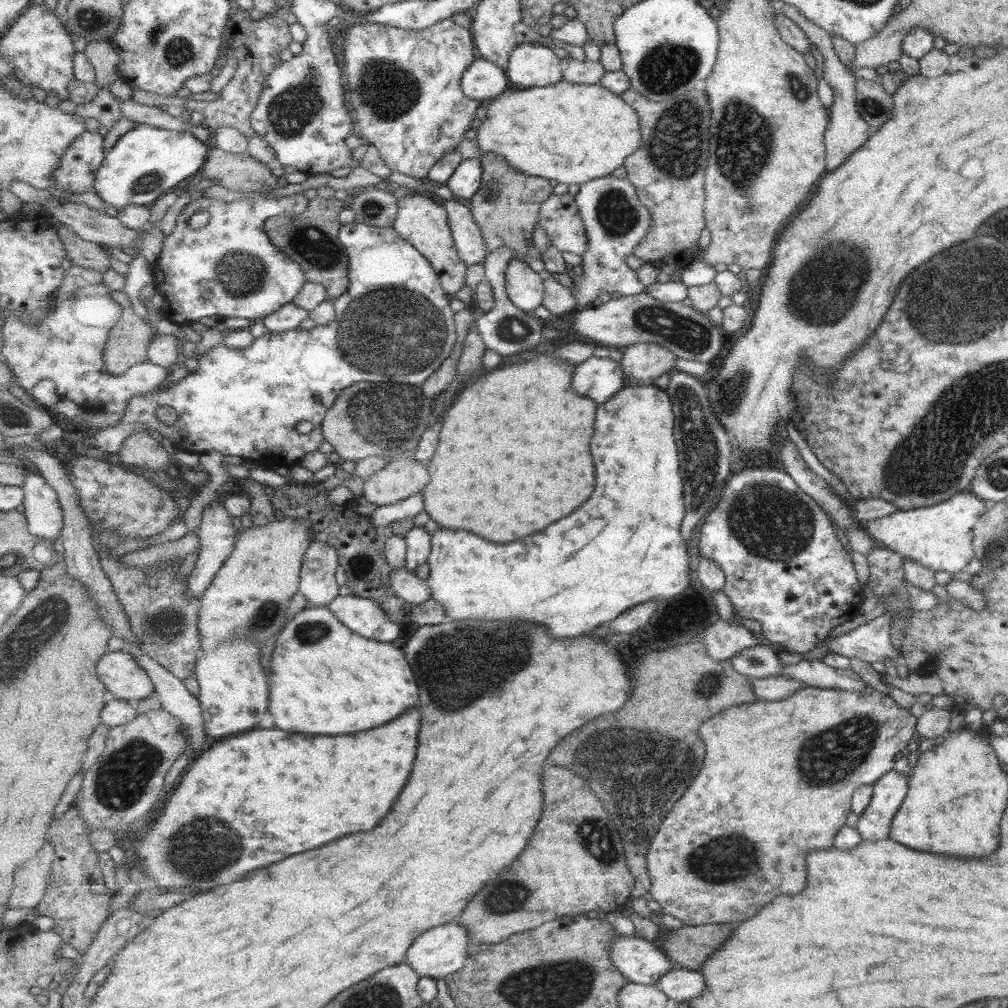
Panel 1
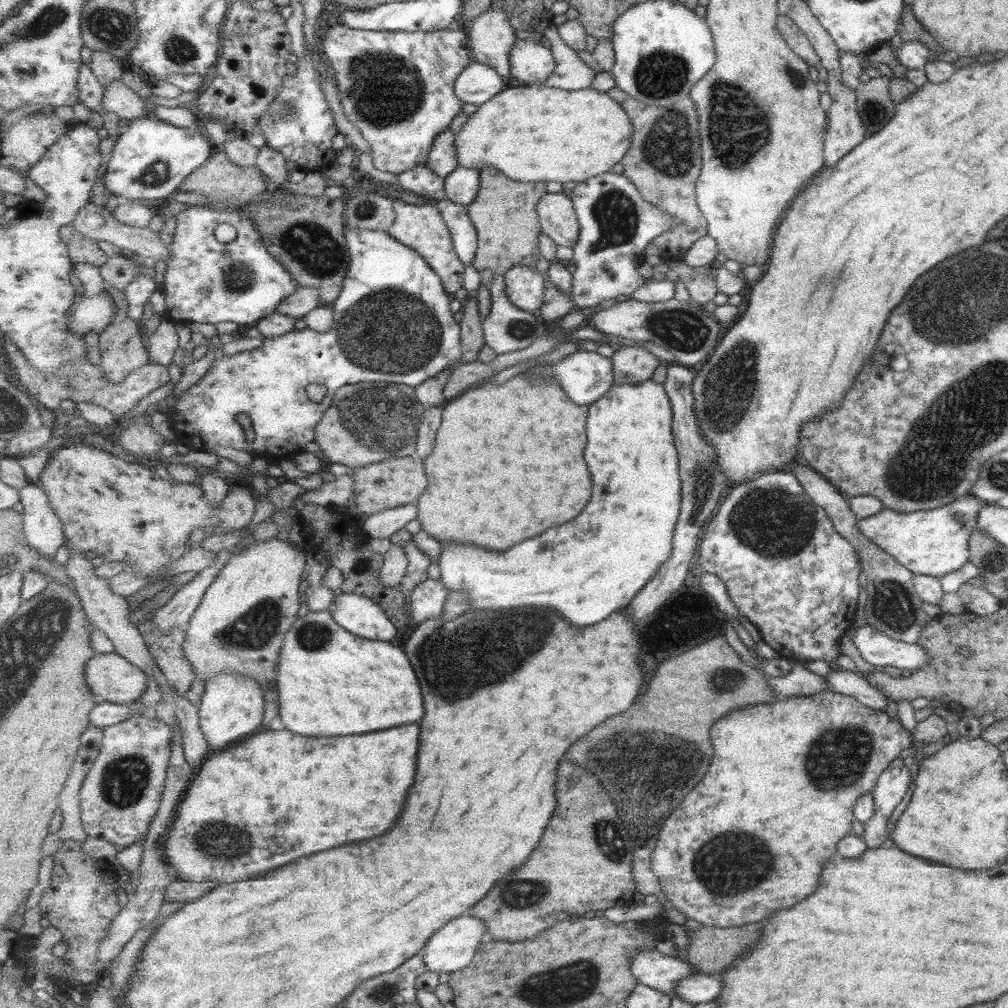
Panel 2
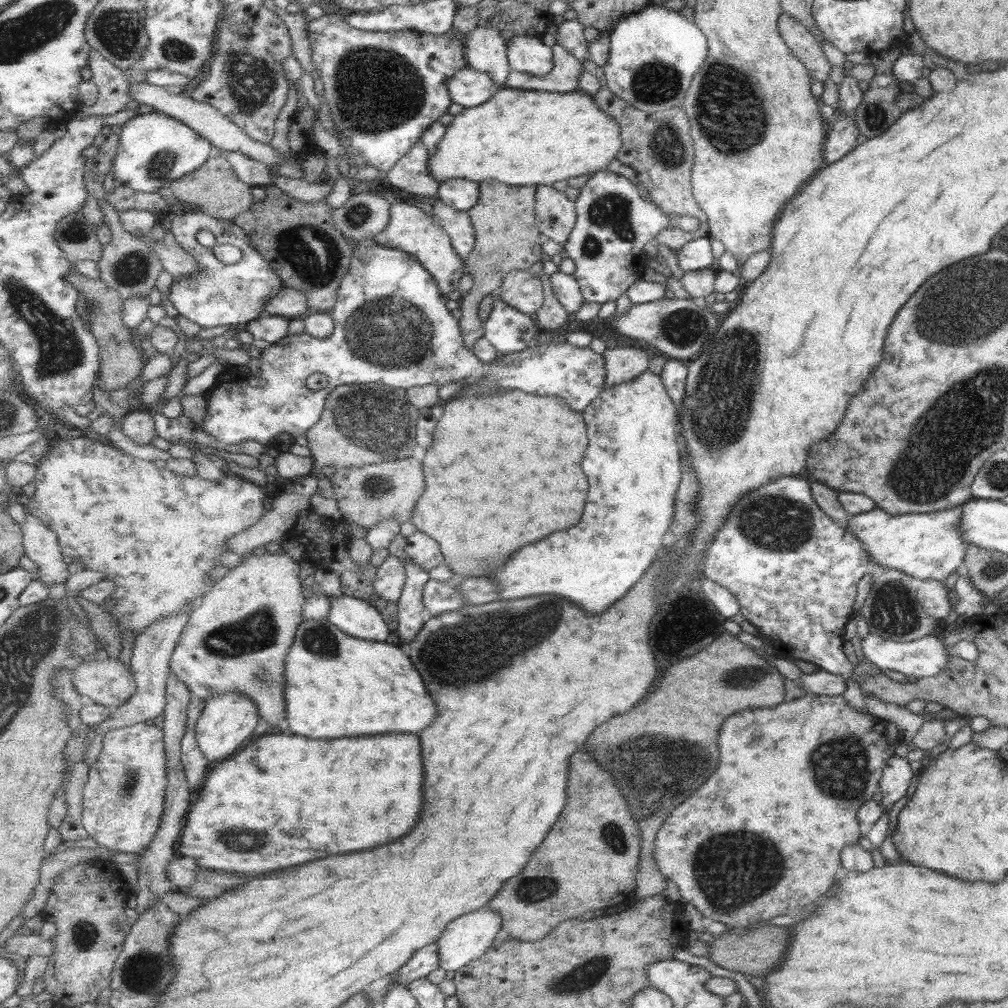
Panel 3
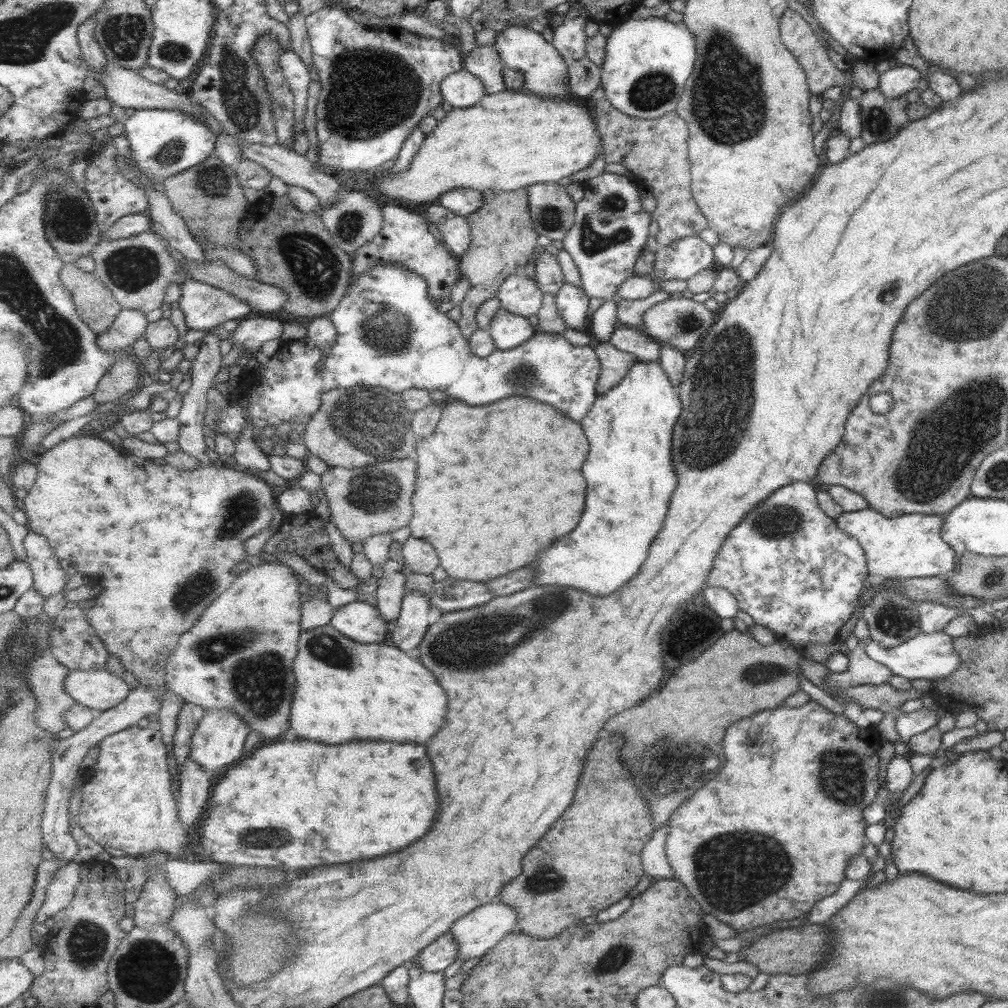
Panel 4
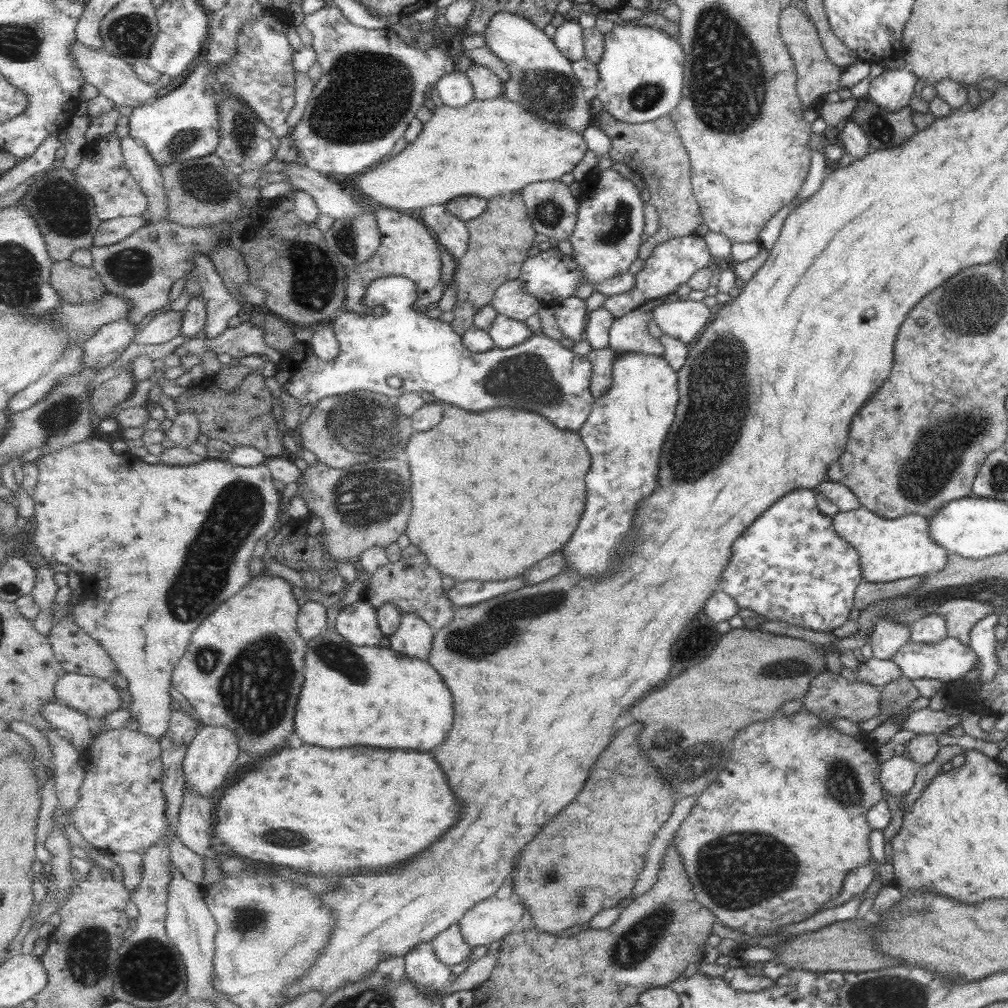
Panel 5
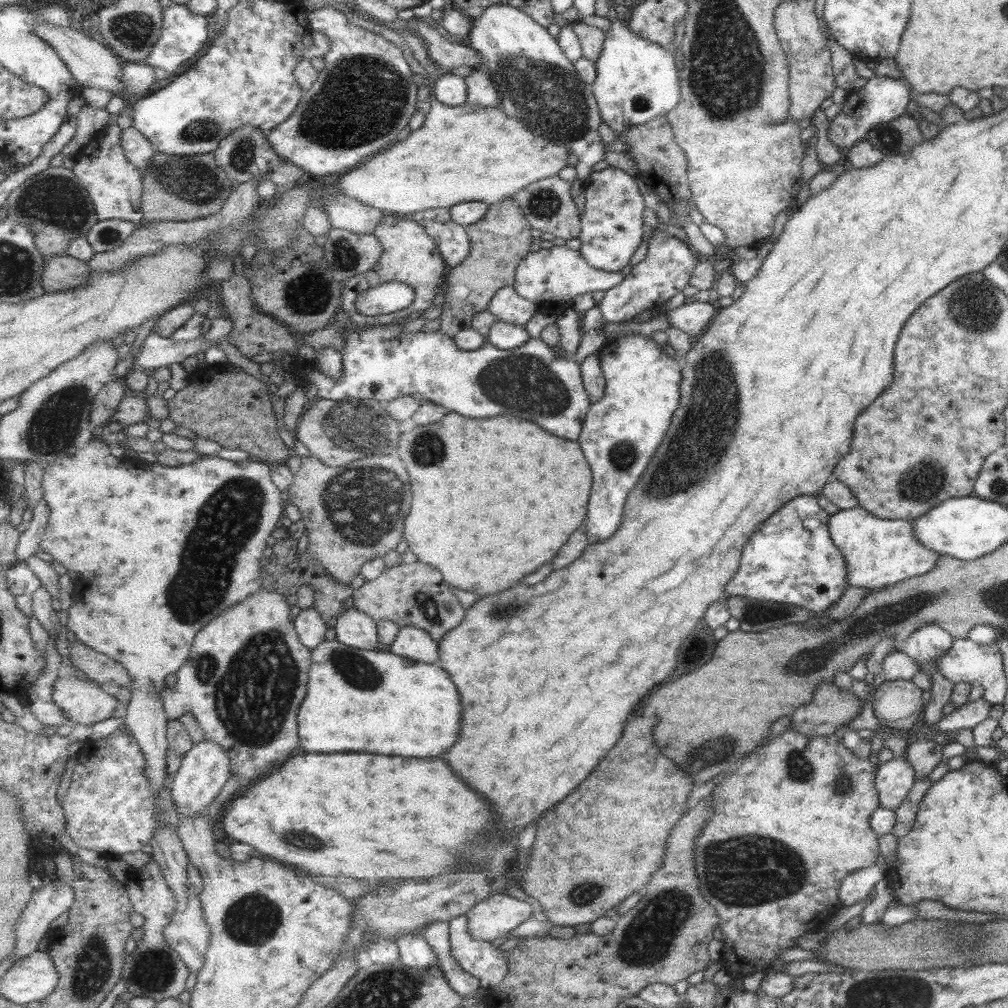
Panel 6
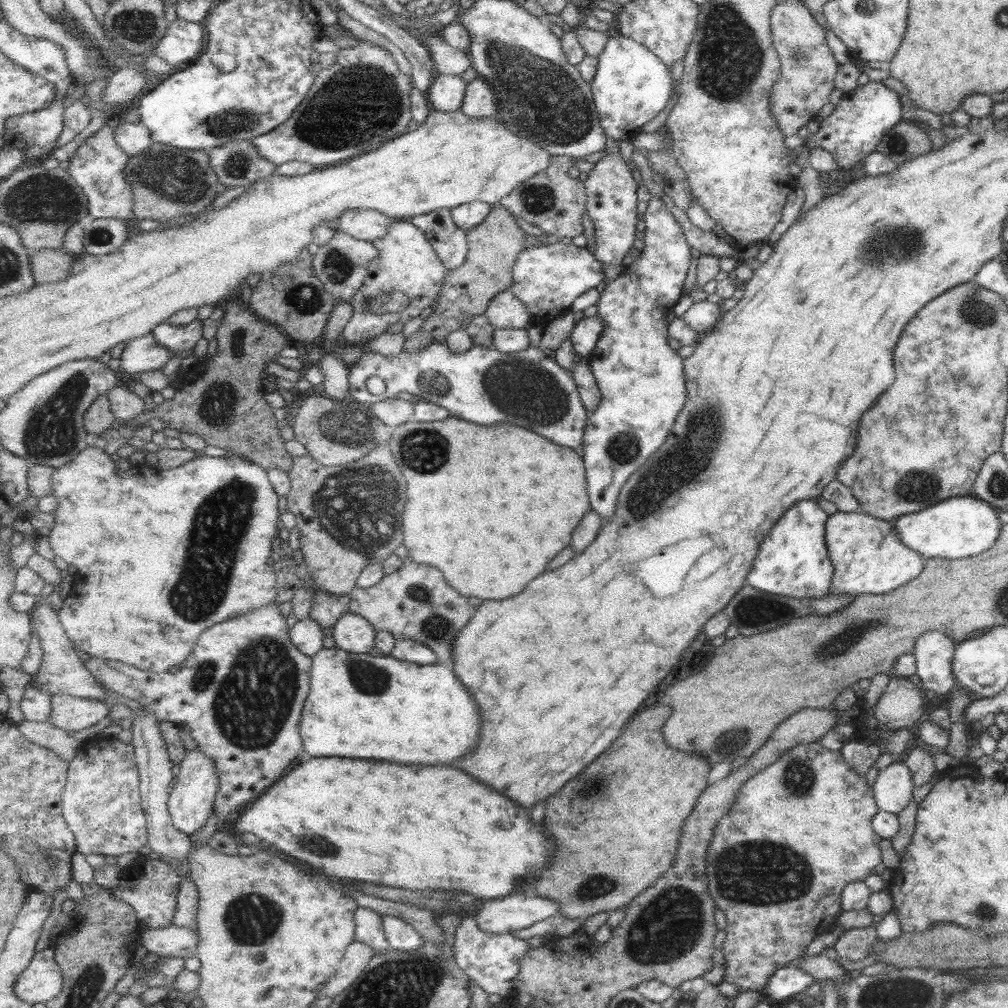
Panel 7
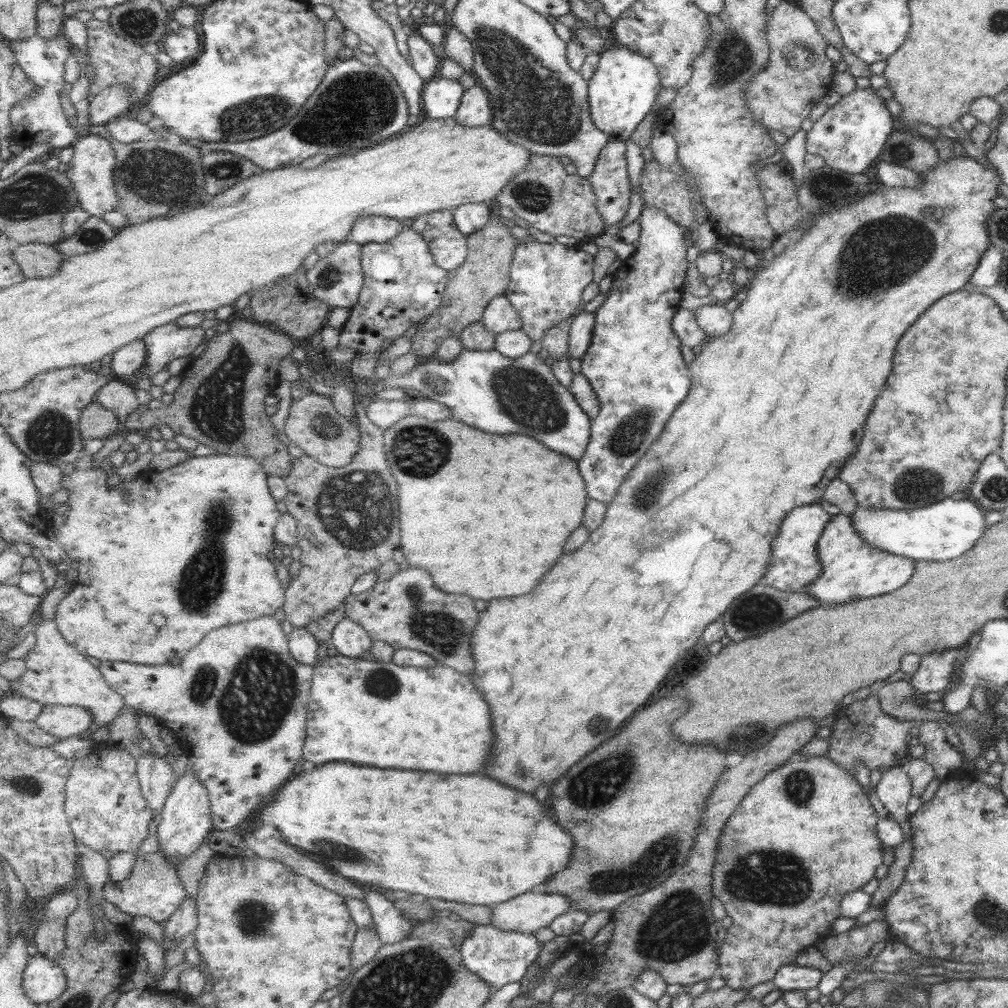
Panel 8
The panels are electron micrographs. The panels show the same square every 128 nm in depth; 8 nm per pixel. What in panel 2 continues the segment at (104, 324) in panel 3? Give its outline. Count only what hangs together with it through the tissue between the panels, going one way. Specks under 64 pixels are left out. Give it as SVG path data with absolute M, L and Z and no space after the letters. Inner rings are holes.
M107 284L107 288L111 291L111 295L115 297L115 304L119 307L119 316L115 316L115 322L111 324L110 328L107 328L106 332L98 334L101 353L100 367L104 369L106 378L109 381L118 383L123 382L133 370L150 363L150 352L147 348L148 338L143 332L142 323L129 315L129 301L127 300L126 292L111 286L111 284Z

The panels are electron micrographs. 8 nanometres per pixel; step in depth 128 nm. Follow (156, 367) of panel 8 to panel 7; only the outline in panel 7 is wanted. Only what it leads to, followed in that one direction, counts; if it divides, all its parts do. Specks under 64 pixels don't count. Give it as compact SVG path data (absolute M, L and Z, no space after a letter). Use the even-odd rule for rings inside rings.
M197 319L183 326L161 323L152 332L160 346L165 346L175 353L187 354L191 353L197 342L203 338L203 322Z

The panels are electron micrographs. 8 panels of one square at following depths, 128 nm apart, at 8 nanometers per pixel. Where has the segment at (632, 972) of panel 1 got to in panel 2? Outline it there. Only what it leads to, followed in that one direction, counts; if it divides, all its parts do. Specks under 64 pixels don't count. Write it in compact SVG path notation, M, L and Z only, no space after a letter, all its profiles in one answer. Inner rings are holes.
M655 949L639 951L631 961L631 972L639 983L646 984L668 994L671 998L679 997L675 992L675 983L693 973L696 969L687 961L661 954Z

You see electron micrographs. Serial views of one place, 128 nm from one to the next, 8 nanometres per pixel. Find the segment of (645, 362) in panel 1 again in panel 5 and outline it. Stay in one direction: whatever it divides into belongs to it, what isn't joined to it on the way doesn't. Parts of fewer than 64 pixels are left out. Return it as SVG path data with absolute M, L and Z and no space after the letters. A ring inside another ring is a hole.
M609 347L602 350L592 350L587 355L594 362L591 391L596 400L607 395L611 386L613 386L613 372L618 360L618 354L617 351Z

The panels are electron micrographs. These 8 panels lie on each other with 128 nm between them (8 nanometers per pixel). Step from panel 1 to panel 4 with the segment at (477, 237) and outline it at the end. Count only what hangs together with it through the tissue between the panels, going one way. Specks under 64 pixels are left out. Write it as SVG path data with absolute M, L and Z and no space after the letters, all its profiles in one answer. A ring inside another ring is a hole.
M435 202L427 210L427 220L441 232L444 243L453 254L459 257L469 251L472 232L468 217Z

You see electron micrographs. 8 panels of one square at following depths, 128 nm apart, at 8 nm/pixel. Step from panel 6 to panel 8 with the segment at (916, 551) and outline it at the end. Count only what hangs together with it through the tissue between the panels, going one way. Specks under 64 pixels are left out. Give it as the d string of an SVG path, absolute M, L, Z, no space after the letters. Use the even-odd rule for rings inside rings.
M845 513L833 515L825 523L822 534L817 538L817 557L821 563L821 574L815 582L807 584L802 592L817 601L846 604L855 599L880 596L903 586L913 574L915 561L893 555L867 545L853 529L851 517Z

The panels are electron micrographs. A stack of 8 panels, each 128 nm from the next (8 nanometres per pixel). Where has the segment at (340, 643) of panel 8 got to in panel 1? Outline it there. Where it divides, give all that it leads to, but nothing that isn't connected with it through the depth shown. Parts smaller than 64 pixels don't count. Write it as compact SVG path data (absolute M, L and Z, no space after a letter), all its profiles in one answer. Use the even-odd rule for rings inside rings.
M344 592L327 607L347 627L373 640L391 643L404 631L400 622L392 621L378 602L367 597Z

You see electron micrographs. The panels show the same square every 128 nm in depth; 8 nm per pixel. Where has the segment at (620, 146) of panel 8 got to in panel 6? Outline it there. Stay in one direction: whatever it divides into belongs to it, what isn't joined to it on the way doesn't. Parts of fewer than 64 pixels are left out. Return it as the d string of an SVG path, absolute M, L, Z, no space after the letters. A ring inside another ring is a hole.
M613 166L595 171L588 180L589 184L584 192L585 206L581 215L580 252L593 268L619 272L630 264L643 242L643 236L648 233L647 226L643 223L643 185L636 176Z

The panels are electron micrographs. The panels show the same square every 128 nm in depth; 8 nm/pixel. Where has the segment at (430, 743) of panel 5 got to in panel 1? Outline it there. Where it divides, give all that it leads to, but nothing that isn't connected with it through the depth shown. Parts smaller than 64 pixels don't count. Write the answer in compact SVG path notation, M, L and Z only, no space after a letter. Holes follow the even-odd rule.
M328 607L305 608L287 622L270 658L271 700L275 726L305 734L347 734L383 726L419 704L419 686L403 650L392 643L361 636L343 624Z

